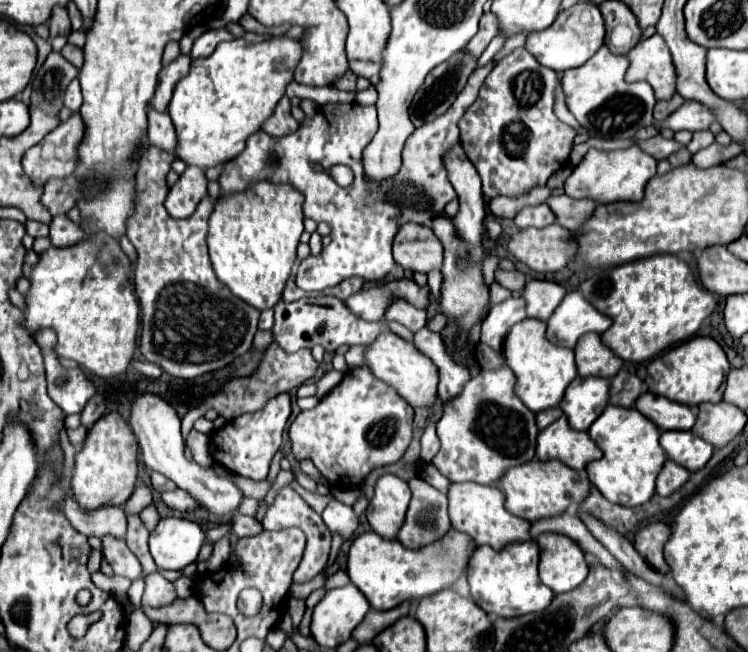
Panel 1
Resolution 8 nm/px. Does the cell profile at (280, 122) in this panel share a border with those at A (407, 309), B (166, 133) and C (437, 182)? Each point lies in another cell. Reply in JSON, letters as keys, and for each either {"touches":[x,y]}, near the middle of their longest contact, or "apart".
{"A":"apart","B":"apart","C":{"touches":[281,136]}}

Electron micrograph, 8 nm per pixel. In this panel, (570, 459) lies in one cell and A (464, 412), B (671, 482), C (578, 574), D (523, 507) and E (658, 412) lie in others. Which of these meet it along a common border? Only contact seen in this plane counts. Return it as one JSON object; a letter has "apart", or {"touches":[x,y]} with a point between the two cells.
{"A":{"touches":[536,443]},"B":"apart","C":"apart","D":{"touches":[560,462]},"E":"apart"}

